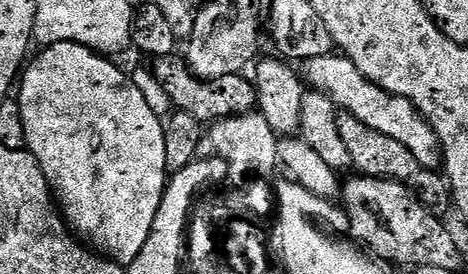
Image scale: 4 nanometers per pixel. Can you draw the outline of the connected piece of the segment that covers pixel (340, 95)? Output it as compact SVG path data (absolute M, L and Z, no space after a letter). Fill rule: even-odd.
M319 53L310 60L310 63L312 62L310 86L329 96L340 112L347 111L343 113L363 127L381 133L393 141L401 141L401 145L411 150L420 167L430 169L434 163L436 166L437 136L427 120L417 114L415 107L407 99L398 99L396 95L390 95L377 85L373 85L342 54L331 54Z

